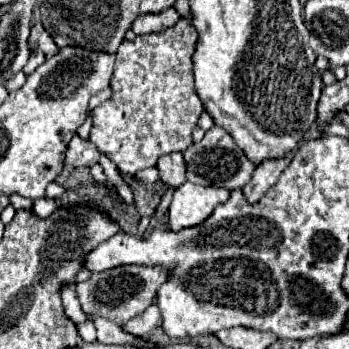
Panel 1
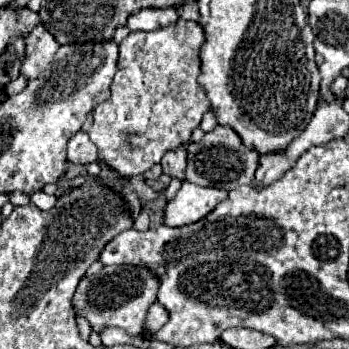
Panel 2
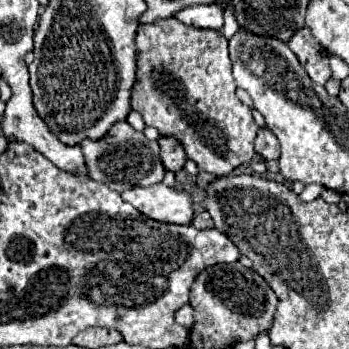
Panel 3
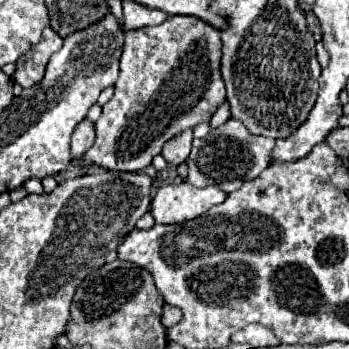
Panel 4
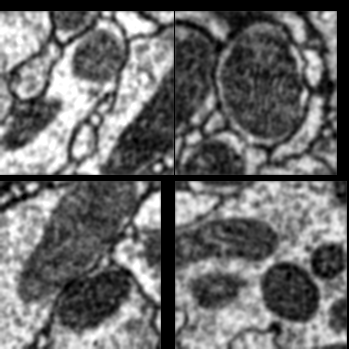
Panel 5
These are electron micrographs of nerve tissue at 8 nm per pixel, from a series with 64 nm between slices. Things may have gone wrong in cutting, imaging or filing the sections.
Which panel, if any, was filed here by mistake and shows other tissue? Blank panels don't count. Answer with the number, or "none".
none

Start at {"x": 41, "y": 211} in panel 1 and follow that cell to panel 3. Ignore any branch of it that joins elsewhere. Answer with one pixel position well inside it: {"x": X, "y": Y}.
{"x": 312, "y": 192}

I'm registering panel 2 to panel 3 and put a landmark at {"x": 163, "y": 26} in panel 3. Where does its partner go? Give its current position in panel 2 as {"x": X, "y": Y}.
{"x": 185, "y": 26}

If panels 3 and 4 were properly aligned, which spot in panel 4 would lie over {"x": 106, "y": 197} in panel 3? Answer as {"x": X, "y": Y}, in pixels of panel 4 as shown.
{"x": 242, "y": 197}

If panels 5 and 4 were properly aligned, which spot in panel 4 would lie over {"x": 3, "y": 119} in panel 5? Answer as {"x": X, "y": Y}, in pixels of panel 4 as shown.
{"x": 4, "y": 108}

